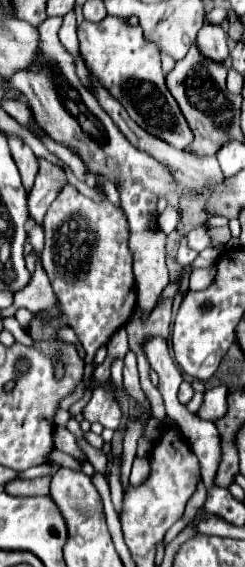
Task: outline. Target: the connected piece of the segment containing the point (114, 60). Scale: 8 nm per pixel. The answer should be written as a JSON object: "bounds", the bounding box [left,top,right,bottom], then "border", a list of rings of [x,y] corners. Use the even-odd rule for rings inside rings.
{"bounds":[77,18,193,150],"border":[[[103,18],[99,24],[81,22],[77,28],[81,56],[99,82],[123,104],[131,120],[135,120],[143,130],[161,138],[177,150],[189,150],[193,144],[193,132],[181,114],[175,98],[165,86],[165,76],[161,70],[161,58],[157,46],[149,42],[141,26],[127,26],[123,18]]]}

